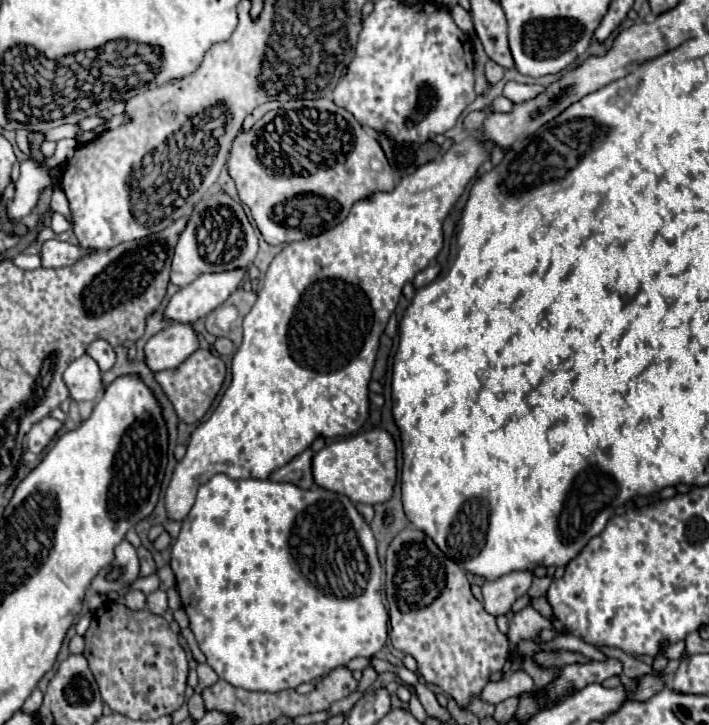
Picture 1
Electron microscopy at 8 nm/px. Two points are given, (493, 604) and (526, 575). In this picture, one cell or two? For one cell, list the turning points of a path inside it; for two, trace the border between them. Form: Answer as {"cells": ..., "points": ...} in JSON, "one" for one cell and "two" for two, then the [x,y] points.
{"cells":"one","points":[[497,605],[507,589]]}

